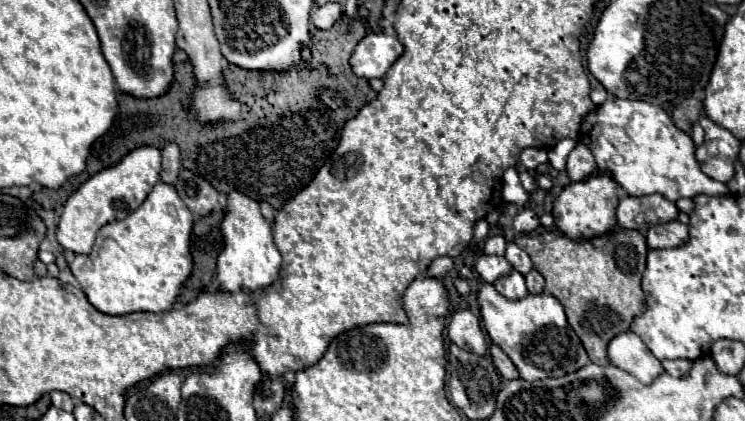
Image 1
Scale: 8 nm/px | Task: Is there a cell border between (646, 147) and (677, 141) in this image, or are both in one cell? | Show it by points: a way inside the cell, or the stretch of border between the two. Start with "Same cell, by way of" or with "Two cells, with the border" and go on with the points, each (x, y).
Same cell, by way of (654, 144), (681, 153), (683, 146)

